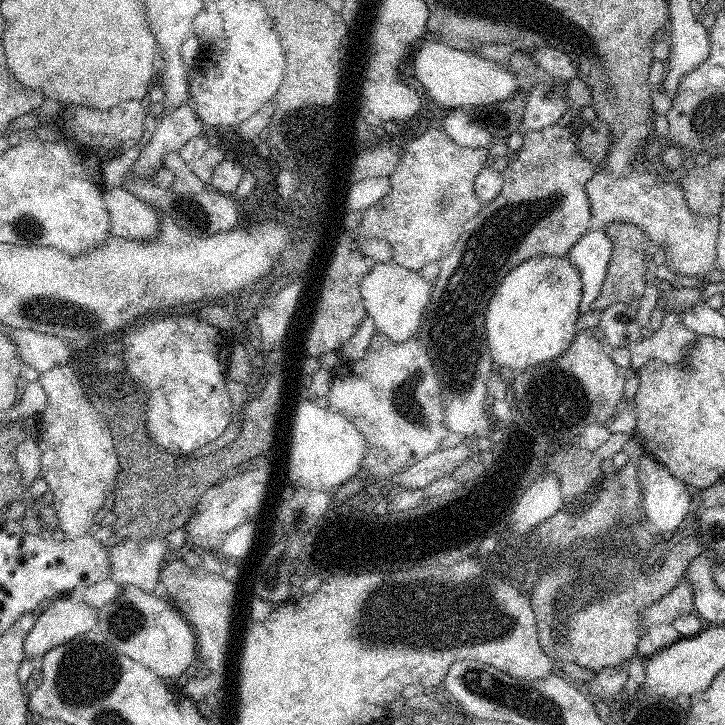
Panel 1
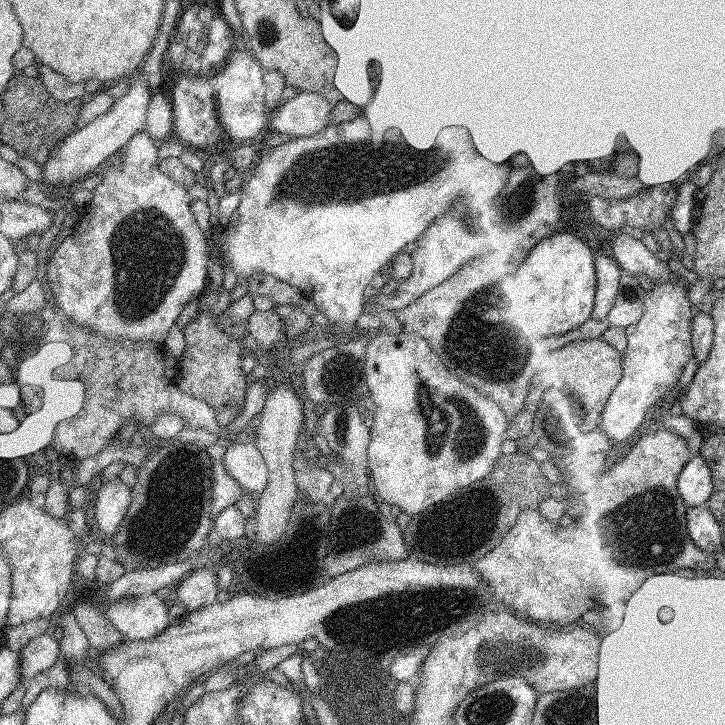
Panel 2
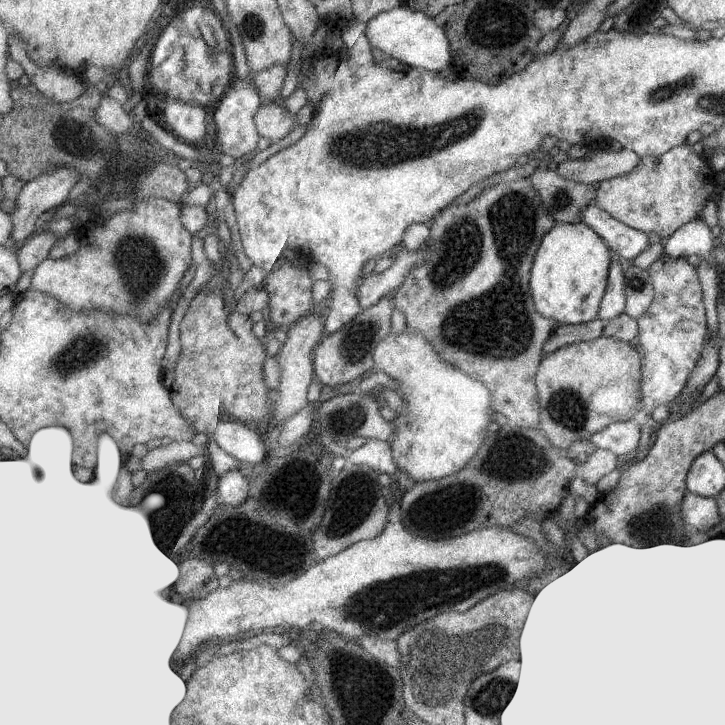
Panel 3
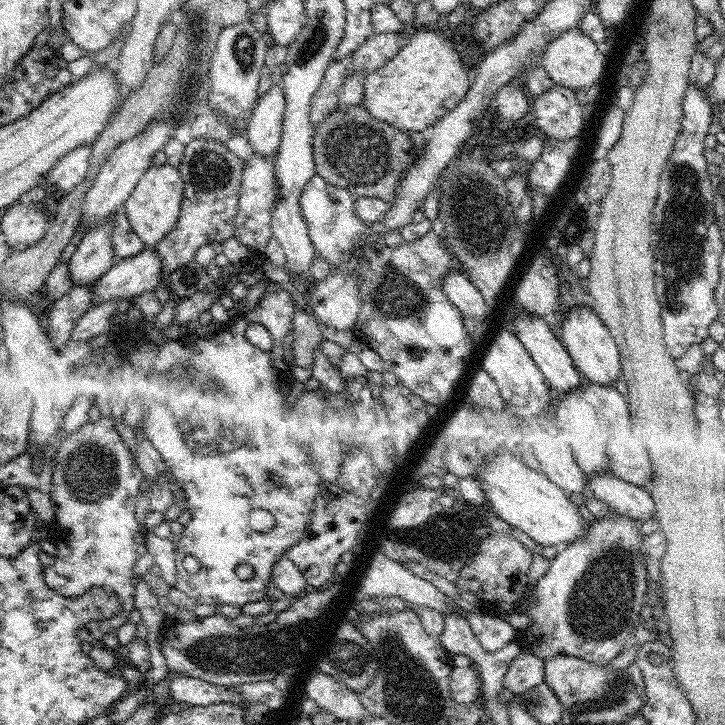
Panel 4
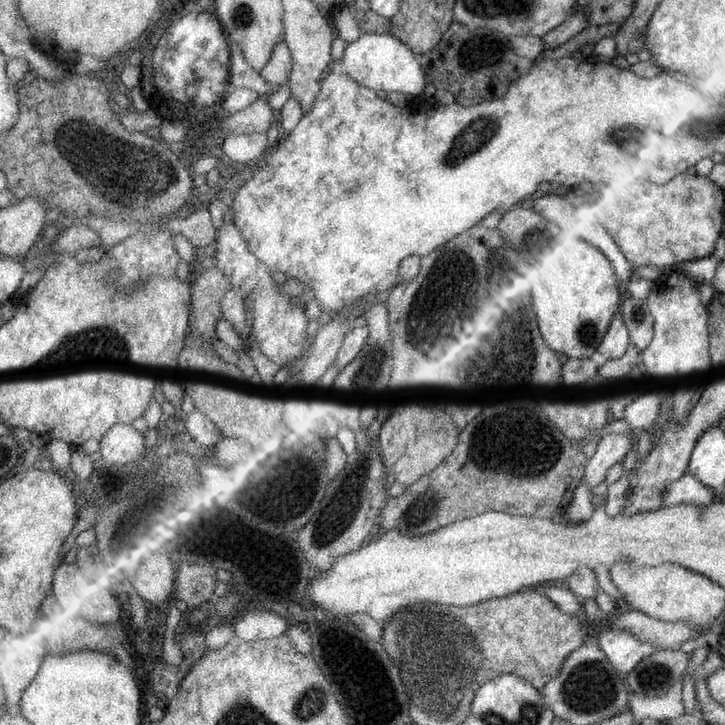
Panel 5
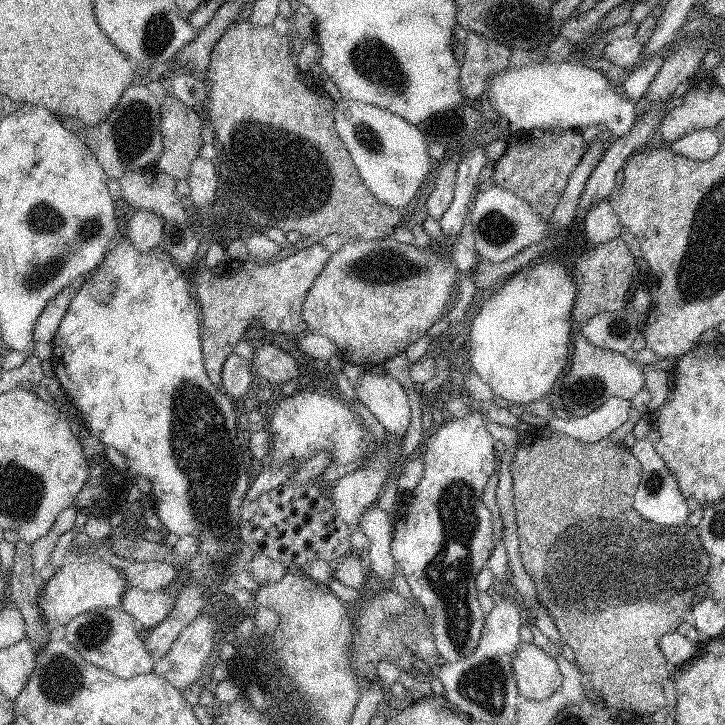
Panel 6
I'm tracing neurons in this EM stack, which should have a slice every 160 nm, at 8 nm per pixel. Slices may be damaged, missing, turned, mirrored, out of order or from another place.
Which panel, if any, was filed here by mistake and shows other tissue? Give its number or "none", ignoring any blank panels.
4

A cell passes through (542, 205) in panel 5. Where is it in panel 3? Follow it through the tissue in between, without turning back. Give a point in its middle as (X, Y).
(603, 166)

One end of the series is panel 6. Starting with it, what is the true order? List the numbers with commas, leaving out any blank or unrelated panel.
6, 1, 2, 3, 5

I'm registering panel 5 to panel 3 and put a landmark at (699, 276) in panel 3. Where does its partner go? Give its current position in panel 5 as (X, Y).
(701, 310)

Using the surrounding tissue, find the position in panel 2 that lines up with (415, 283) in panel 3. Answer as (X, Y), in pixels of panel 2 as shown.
(413, 306)

